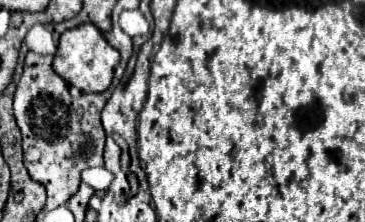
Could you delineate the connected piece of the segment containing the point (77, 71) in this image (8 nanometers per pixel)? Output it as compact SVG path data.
M79 24L77 28L65 30L59 38L57 54L53 60L55 72L71 86L77 86L81 92L103 92L109 88L113 70L119 64L119 52L105 40L101 30L95 24Z

